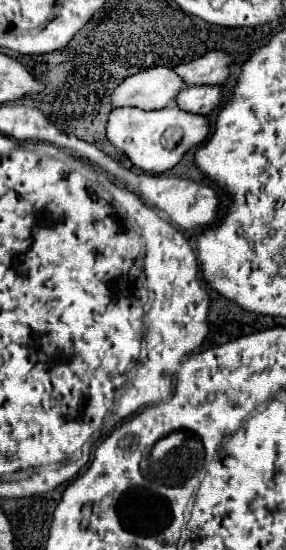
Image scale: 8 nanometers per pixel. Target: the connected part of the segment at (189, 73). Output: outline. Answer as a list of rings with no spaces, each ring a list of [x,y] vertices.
[[[223,51],[205,53],[203,57],[173,67],[185,85],[221,85],[229,77],[229,55]]]

